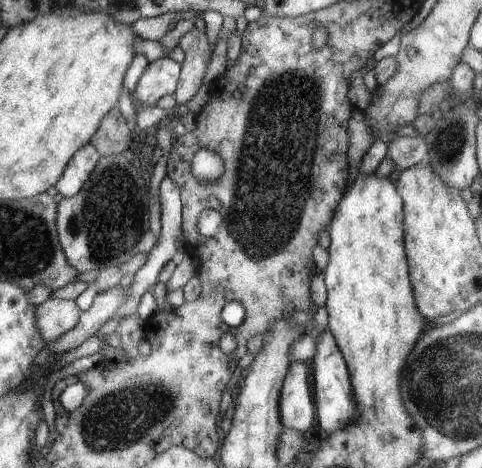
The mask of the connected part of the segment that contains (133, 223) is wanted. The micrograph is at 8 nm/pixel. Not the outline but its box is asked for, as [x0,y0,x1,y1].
[58,151,155,273]

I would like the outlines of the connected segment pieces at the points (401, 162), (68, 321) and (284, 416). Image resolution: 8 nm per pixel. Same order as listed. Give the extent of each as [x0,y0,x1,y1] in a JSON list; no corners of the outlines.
[[385,136,426,171],[34,299,81,344],[278,362,315,432]]

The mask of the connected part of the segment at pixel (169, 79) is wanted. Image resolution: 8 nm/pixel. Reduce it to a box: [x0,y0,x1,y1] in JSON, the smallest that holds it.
[132,57,181,106]

